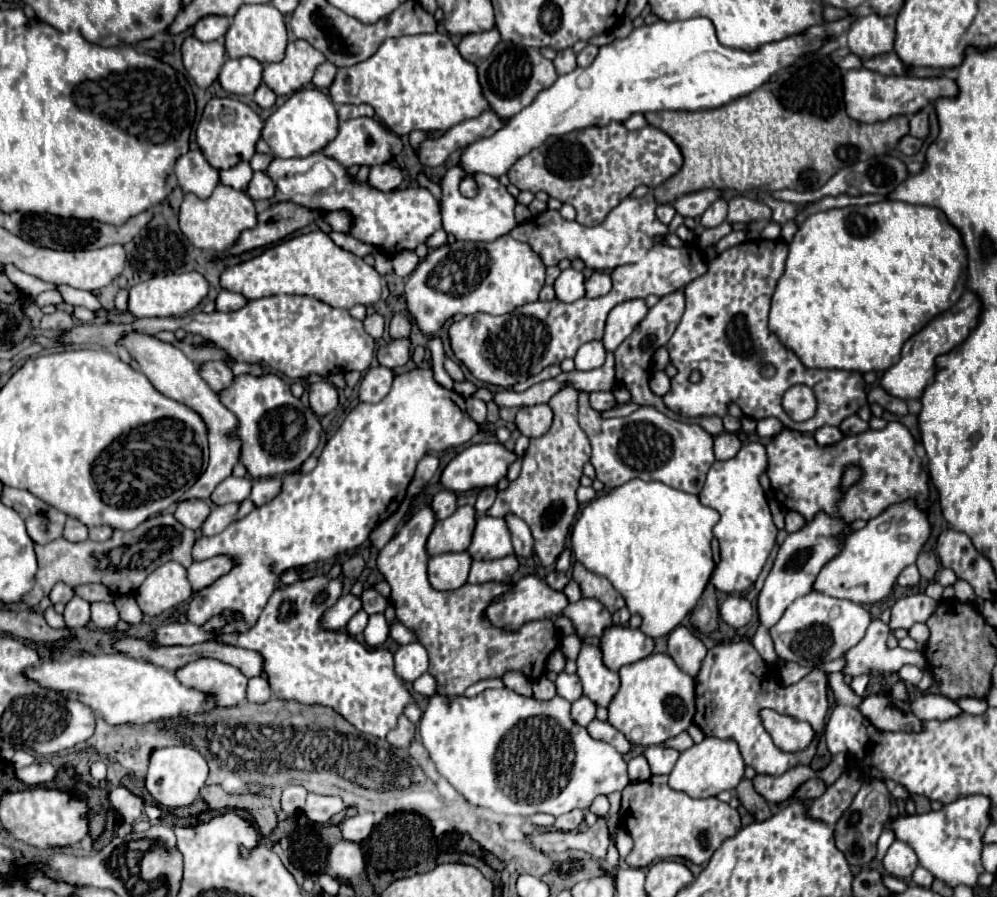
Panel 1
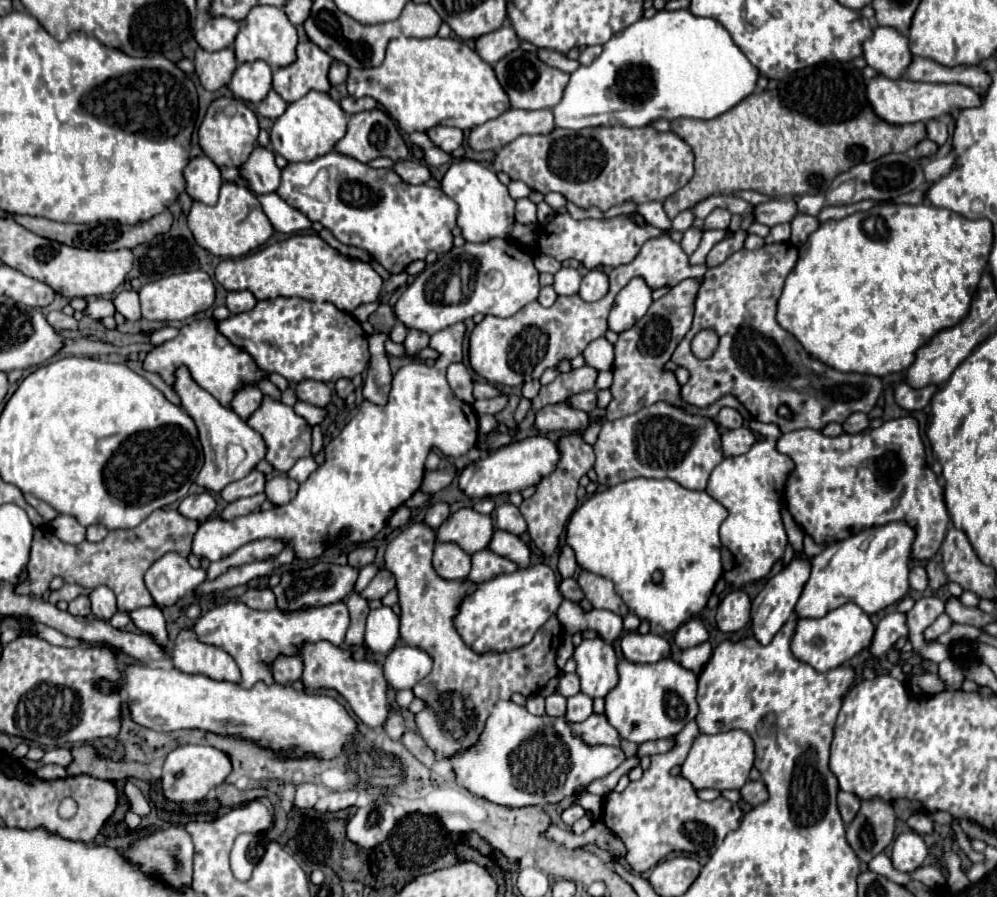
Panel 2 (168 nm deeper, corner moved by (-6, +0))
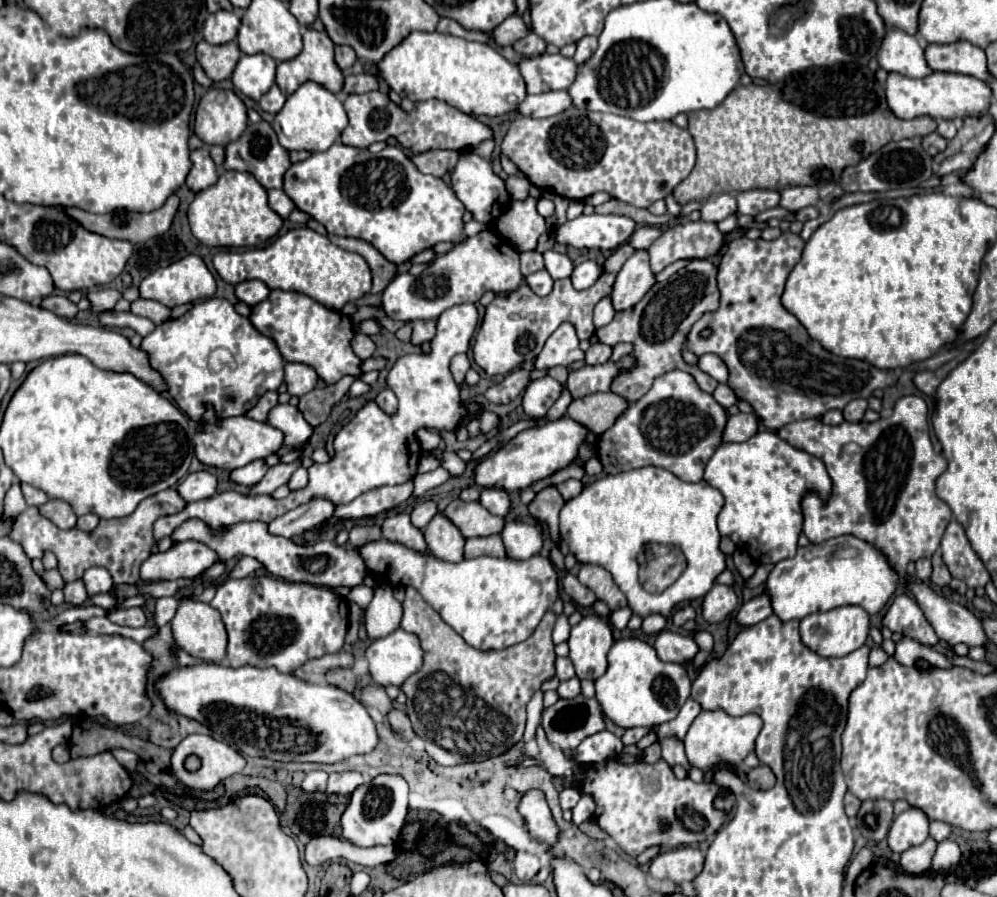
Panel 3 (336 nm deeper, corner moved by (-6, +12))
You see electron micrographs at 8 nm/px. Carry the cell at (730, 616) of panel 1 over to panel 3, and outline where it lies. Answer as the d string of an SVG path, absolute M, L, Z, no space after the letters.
M715 584L703 598L703 616L707 622L723 622L737 608L737 594L731 586Z

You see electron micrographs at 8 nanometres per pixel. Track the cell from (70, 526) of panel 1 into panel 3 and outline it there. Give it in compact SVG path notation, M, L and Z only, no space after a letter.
M49 500L49 502L43 504L39 510L41 510L41 514L47 516L55 526L59 526L59 528L63 528L63 530L73 528L75 522L77 522L77 516L75 516L73 508L71 508L67 502L63 502L63 500Z

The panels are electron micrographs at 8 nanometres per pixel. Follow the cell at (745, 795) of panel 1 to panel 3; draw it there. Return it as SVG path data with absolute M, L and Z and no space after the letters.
M757 766L747 772L747 782L751 788L769 790L775 784L775 774L771 772L769 766Z

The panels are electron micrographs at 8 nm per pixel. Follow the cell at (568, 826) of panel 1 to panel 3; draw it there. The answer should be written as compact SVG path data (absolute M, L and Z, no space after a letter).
M565 788L565 790L561 790L559 798L561 798L561 808L563 808L563 810L571 810L571 808L575 808L575 804L579 802L581 794L579 794L577 788Z

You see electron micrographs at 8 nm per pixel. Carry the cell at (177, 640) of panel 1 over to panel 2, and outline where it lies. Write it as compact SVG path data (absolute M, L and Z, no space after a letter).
M231 600L199 616L193 628L199 640L221 646L235 658L235 662L241 668L241 686L251 688L259 680L263 680L265 684L271 684L273 682L273 674L271 674L273 660L281 654L299 656L299 646L305 642L327 640L333 646L341 646L345 640L347 626L349 626L349 612L347 612L345 602L283 612L279 608L253 610L243 602Z

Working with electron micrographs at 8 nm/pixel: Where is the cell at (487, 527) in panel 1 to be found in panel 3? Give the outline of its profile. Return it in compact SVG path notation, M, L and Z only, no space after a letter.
M507 520L505 528L501 532L501 538L505 544L507 556L515 558L515 560L527 560L541 550L539 530L535 526L523 524L523 522Z

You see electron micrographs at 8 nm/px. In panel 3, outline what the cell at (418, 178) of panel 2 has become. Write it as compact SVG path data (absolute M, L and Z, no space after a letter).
M429 150L429 152L413 156L411 160L419 172L443 176L455 168L457 158L459 158L459 152L455 150Z

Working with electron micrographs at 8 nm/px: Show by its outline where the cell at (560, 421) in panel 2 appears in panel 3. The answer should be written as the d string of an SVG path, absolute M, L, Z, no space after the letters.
M613 392L591 394L591 396L585 396L585 398L571 400L565 416L569 416L571 420L583 424L585 428L593 430L599 436L617 420L617 416L627 406L629 404Z

